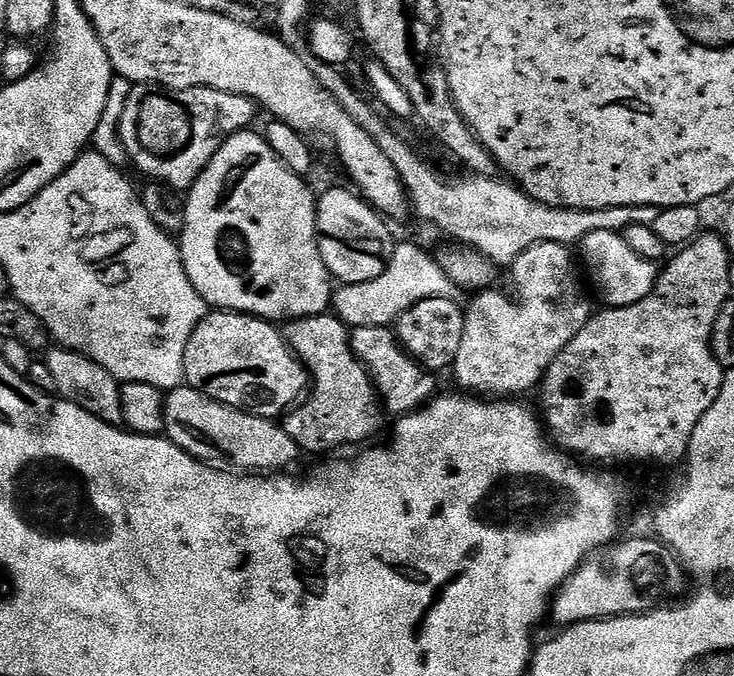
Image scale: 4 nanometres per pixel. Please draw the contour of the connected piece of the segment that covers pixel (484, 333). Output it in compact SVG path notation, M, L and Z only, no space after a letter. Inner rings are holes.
M542 242L541 244L535 244L530 250L526 250L522 253L510 266L512 284L516 287L512 292L512 296L507 296L504 292L496 292L497 290L485 290L471 297L472 305L467 305L464 313L464 317L466 318L466 331L462 334L462 347L458 350L458 358L454 365L456 380L464 387L461 389L463 389L465 393L483 394L488 398L516 398L519 397L519 392L530 391L535 384L537 387L537 385L543 381L549 366L558 358L560 351L588 325L589 320L591 320L594 315L594 307L592 308L591 302L588 301L587 294L584 293L583 286L580 285L580 276L576 273L576 264L578 268L578 260L574 252L574 257L572 257L572 252L573 249L569 247L569 245L559 244L558 242Z

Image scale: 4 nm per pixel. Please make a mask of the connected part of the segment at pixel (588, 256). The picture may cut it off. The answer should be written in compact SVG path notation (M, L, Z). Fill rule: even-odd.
M594 230L594 234L586 234L586 238L580 241L578 252L582 257L583 267L584 264L588 267L588 272L607 307L621 308L634 302L642 302L642 298L646 298L654 290L658 275L657 265L646 258L638 258L638 254L630 250L621 233Z

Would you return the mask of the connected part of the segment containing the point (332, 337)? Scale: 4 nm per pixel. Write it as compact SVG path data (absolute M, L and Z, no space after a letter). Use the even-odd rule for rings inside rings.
M335 314L298 316L289 319L282 331L310 377L306 399L282 420L286 434L294 438L296 445L305 453L332 452L343 444L360 444L378 435L382 404L364 363L354 354L348 325Z

